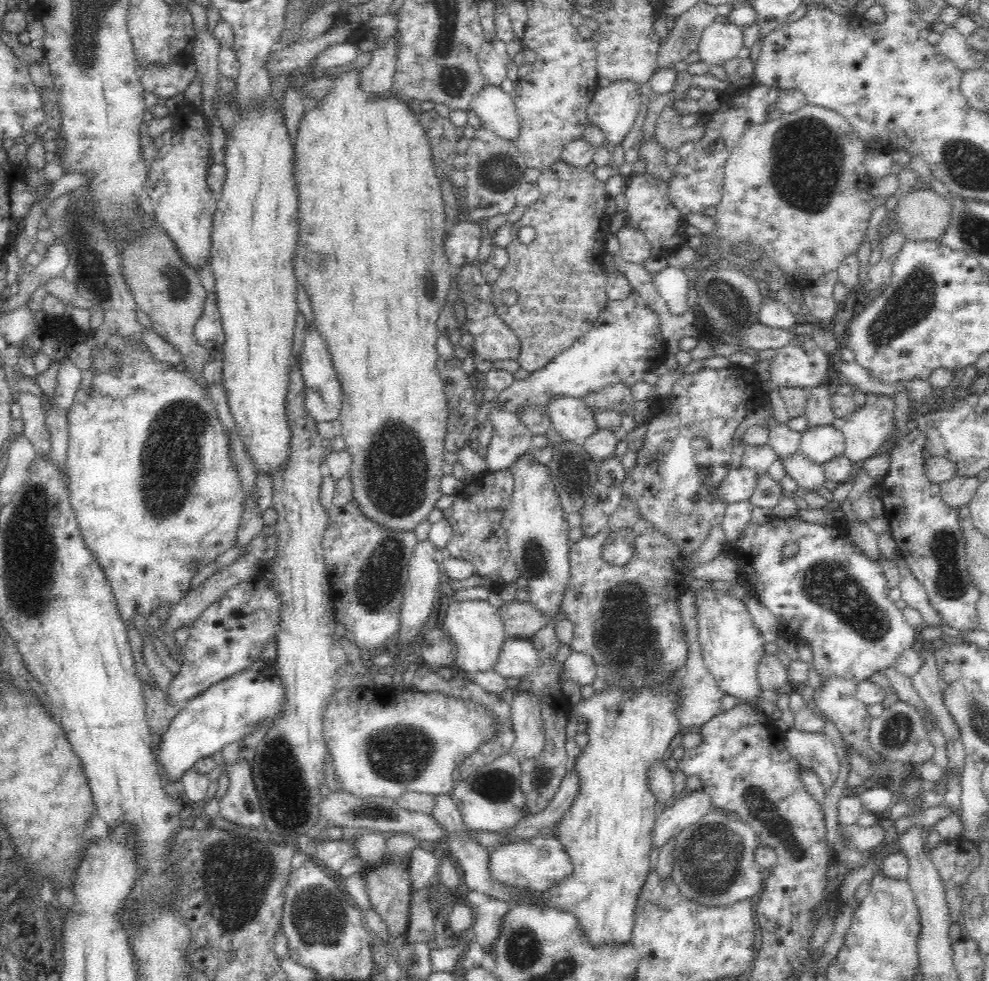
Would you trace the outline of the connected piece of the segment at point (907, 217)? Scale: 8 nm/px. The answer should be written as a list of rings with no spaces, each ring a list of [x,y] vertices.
[[[934,189],[903,192],[893,209],[894,221],[907,239],[938,239],[949,221],[950,205]]]

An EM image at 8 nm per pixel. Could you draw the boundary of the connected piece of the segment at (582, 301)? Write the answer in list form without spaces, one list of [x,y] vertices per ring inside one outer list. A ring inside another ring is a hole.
[[[559,159],[549,168],[542,170],[536,183],[540,187],[540,198],[525,208],[525,211],[512,227],[512,242],[506,247],[508,260],[500,269],[496,282],[492,282],[492,301],[498,308],[504,323],[519,334],[523,343],[523,352],[516,361],[520,368],[532,372],[549,364],[560,352],[566,351],[588,332],[595,328],[599,319],[609,306],[607,280],[610,273],[604,270],[603,257],[607,254],[606,237],[610,234],[609,215],[606,213],[609,194],[605,183],[600,182],[592,171],[585,167],[573,168]],[[522,226],[532,226],[535,238],[529,244],[524,244],[518,238]],[[504,290],[516,290],[518,302],[512,306],[503,306],[501,293]]]

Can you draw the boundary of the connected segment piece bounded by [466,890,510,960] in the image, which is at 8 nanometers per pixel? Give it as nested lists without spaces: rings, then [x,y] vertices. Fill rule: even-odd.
[[[477,891],[466,892],[470,901],[469,907],[474,912],[475,922],[471,927],[475,932],[474,939],[479,942],[484,952],[496,960],[496,938],[502,932],[503,919],[510,910],[510,906],[502,900]]]

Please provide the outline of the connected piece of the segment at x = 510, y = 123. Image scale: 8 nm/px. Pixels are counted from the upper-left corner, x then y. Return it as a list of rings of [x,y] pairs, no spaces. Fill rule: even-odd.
[[[484,85],[472,98],[467,110],[481,120],[483,127],[506,139],[515,140],[517,135],[517,114],[511,94],[500,85]]]

